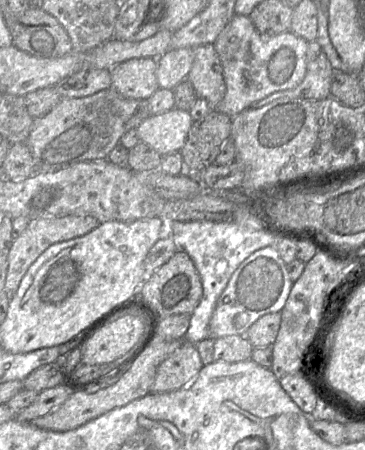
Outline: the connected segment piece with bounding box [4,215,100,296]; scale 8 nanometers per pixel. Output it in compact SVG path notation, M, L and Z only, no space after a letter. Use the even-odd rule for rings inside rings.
M66 215L63 217L45 217L29 220L26 228L13 239L7 252L7 273L4 293L12 296L29 266L51 245L71 240L89 233L100 222L89 215Z

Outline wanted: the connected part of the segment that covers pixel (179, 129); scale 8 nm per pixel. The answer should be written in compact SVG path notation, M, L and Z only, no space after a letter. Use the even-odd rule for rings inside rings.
M174 107L162 113L151 114L136 129L140 142L166 156L181 151L193 123L190 111Z

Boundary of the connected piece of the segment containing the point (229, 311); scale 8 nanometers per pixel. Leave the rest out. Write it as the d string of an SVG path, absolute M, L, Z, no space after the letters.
M274 246L255 251L237 267L218 298L209 322L210 338L245 335L263 315L282 311L292 286L286 263Z

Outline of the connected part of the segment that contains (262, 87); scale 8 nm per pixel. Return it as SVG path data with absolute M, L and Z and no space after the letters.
M235 14L214 42L222 63L226 84L225 96L216 109L233 118L272 93L296 88L306 75L308 43L292 31L274 36L263 35L255 28L250 16Z

